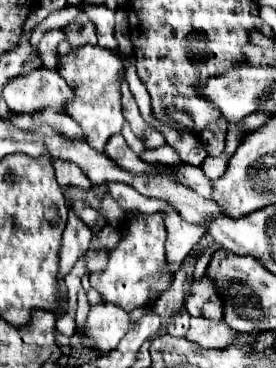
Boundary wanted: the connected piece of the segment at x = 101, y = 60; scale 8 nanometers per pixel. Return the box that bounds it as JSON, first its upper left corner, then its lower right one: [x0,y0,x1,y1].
[58,44,124,152]

